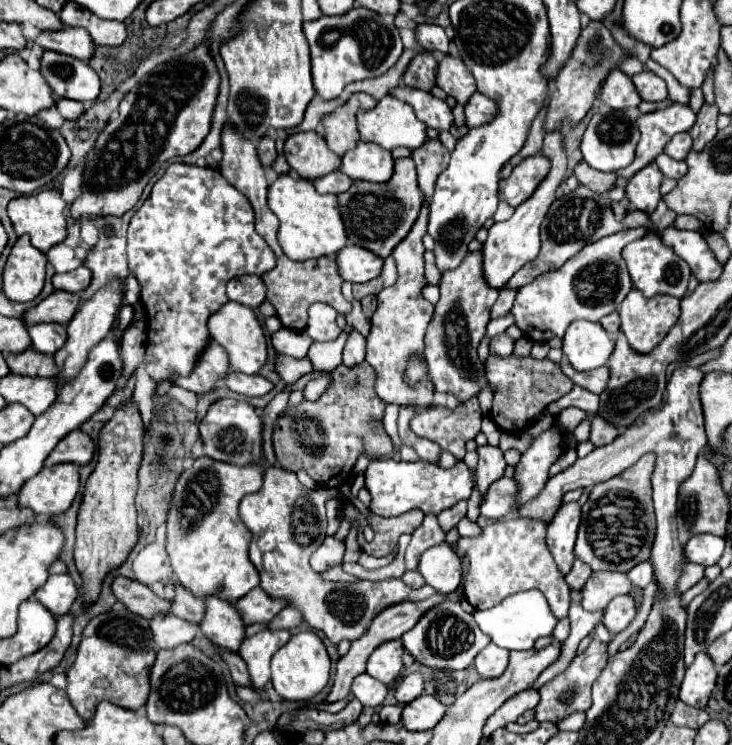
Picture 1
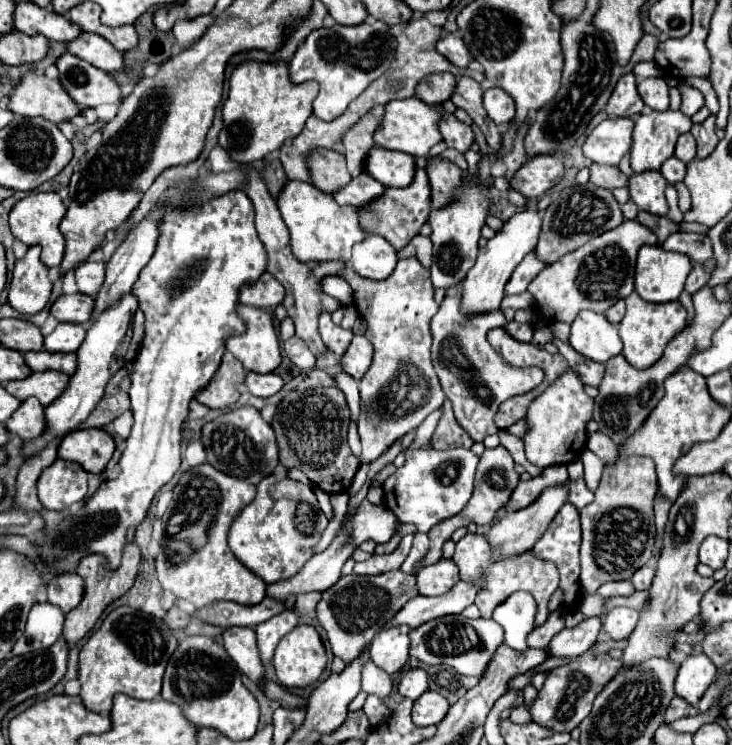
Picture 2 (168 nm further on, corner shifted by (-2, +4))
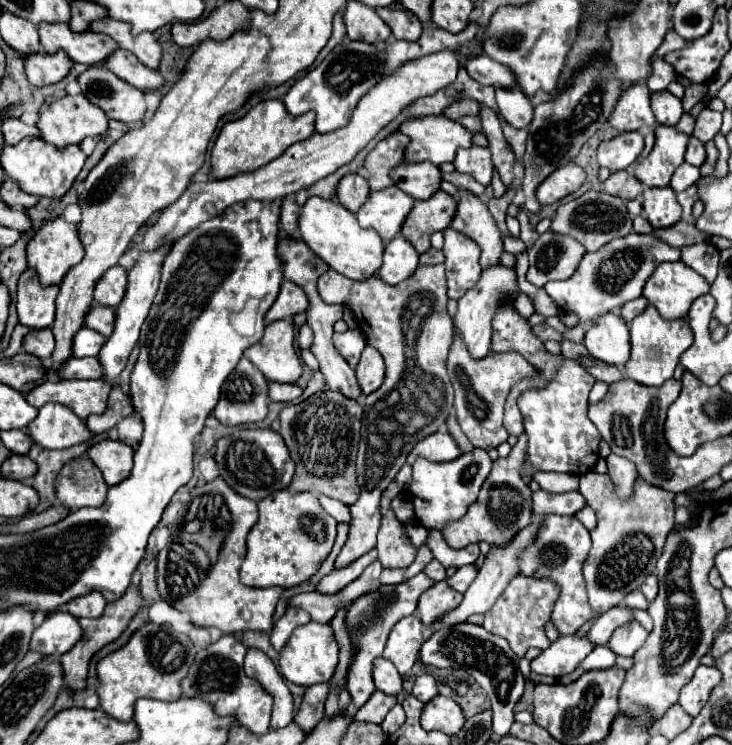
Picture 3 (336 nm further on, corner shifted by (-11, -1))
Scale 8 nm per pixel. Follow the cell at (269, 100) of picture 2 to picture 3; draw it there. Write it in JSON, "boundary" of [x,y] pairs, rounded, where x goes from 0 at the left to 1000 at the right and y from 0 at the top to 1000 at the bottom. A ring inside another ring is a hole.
{"boundary":[[[383,134],[355,137],[333,158],[320,161],[301,174],[287,212],[290,239],[306,242],[306,239],[317,239],[331,231],[347,231],[363,223],[366,217],[385,209],[391,199],[396,199],[399,193],[423,185],[429,180],[429,158],[432,156],[426,150],[413,153],[410,158],[393,158],[393,150],[388,148],[388,140]]]}

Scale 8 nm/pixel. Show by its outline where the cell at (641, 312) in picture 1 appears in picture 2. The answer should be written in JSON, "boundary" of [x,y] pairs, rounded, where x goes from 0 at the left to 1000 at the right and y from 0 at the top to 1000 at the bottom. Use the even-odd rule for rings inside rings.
{"boundary":[[[867,391],[854,401],[854,407],[857,407],[857,420],[846,434],[851,477],[865,493],[884,495],[906,477],[906,468],[914,460],[914,455],[939,436],[939,417],[928,404],[887,407],[887,404],[878,404]]]}

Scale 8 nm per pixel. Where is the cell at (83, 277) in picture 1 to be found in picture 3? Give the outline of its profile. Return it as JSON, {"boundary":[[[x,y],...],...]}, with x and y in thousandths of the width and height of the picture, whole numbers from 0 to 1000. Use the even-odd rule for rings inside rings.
{"boundary":[[[156,357],[134,379],[131,395],[128,395],[128,411],[131,408],[161,411],[167,405],[167,400],[169,400],[172,384],[175,384],[175,365],[167,357]]]}

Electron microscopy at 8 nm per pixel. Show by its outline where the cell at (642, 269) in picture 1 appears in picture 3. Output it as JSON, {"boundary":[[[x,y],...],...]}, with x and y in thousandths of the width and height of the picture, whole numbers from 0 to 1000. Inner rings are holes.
{"boundary":[[[907,352],[880,384],[880,400],[907,430],[934,427],[945,405],[970,392],[970,381],[934,352]]]}

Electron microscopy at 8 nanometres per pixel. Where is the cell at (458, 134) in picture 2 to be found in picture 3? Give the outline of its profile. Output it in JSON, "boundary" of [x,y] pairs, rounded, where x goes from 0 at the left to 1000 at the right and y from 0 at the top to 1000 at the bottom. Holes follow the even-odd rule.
{"boundary":[[[645,196],[639,201],[628,201],[628,207],[623,207],[620,226],[631,234],[642,234],[658,250],[669,250],[675,223],[672,223],[667,199]]]}

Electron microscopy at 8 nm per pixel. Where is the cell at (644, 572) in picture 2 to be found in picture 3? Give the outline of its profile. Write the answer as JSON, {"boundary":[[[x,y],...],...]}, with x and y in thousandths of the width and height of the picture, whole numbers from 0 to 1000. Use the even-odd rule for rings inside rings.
{"boundary":[[[888,770],[888,773],[880,779],[880,784],[874,787],[874,795],[883,800],[885,808],[891,808],[891,805],[896,803],[896,797],[899,797],[899,779],[896,779],[893,770]]]}

